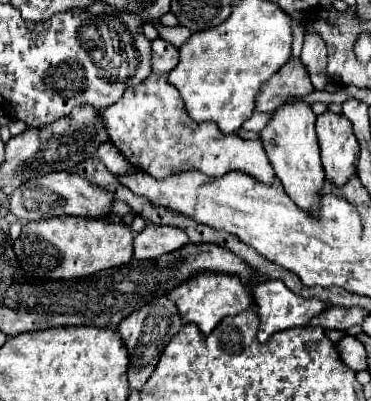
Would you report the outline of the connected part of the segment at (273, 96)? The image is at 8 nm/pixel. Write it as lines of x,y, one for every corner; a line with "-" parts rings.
289,58
287,64
279,68
273,78
263,84
263,90
259,92
259,98
255,100
257,112
271,112
283,102
287,102
293,96
307,96
313,92
311,80
307,78
307,70
301,64
299,58

